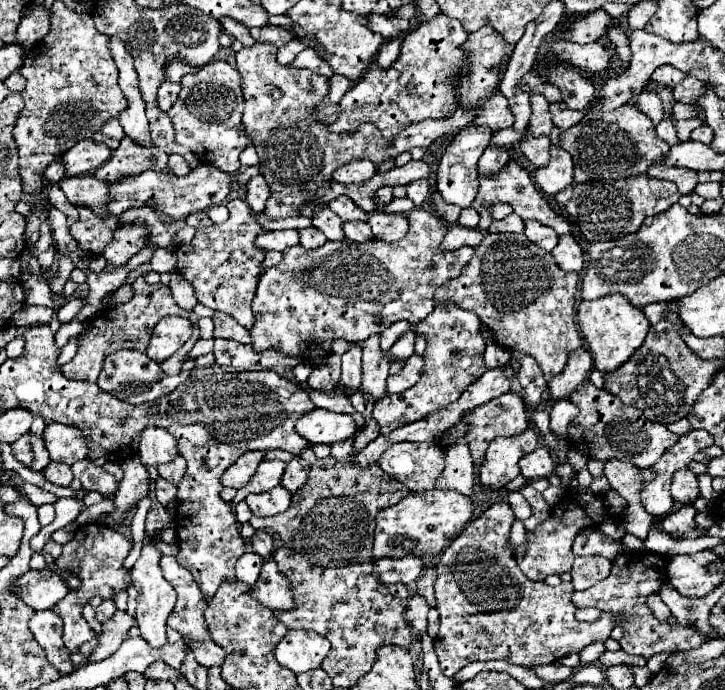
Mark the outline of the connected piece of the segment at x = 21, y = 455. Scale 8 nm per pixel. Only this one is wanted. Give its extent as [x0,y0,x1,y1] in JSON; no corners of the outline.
[12,434,32,466]

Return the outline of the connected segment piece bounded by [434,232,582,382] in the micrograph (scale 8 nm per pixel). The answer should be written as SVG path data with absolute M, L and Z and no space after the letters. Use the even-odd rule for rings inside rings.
M488 232L484 236L484 240L474 248L474 256L466 264L466 268L462 268L460 276L454 278L454 280L450 280L450 282L446 282L444 286L440 286L440 290L436 290L434 302L436 304L454 304L454 306L458 306L462 310L474 312L482 320L482 324L490 330L490 334L492 334L492 338L494 338L494 342L498 346L504 346L508 350L520 350L522 354L532 356L538 362L538 366L542 368L542 374L544 374L546 382L550 382L564 368L564 364L568 360L568 352L572 352L572 350L576 350L576 348L582 346L582 332L578 332L578 324L576 324L576 300L574 300L574 290L578 290L578 282L580 282L580 276L576 272L564 272L564 270L560 270L560 266L554 262L554 256L550 252L546 252L544 248L532 244L524 234L490 234Z

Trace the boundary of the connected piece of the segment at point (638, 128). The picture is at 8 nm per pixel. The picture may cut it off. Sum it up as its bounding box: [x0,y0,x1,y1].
[560,104,670,182]

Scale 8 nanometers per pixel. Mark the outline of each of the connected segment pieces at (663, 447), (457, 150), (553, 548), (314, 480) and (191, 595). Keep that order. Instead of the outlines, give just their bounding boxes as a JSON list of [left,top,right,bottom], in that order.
[[568,380,678,468],[436,126,492,208],[514,488,614,580],[248,392,410,568],[162,556,226,668]]

